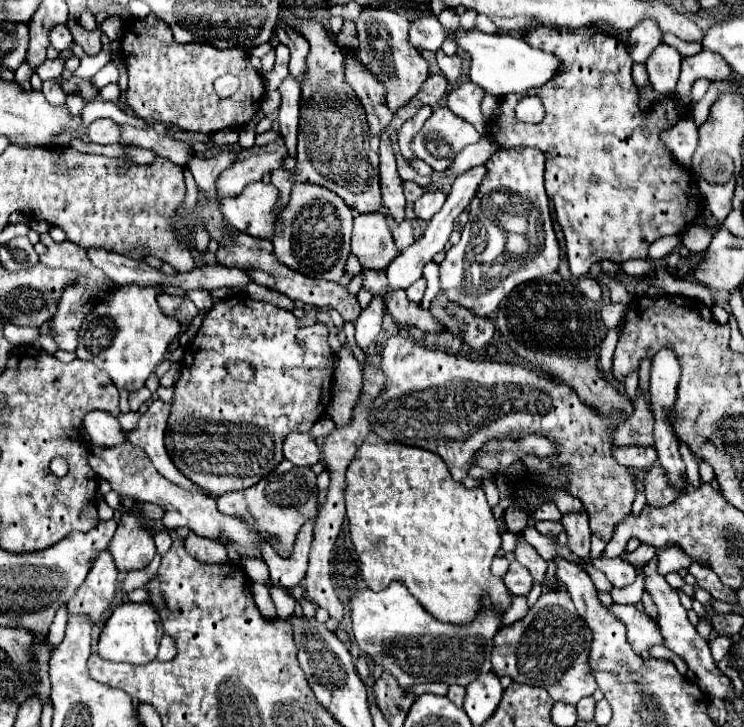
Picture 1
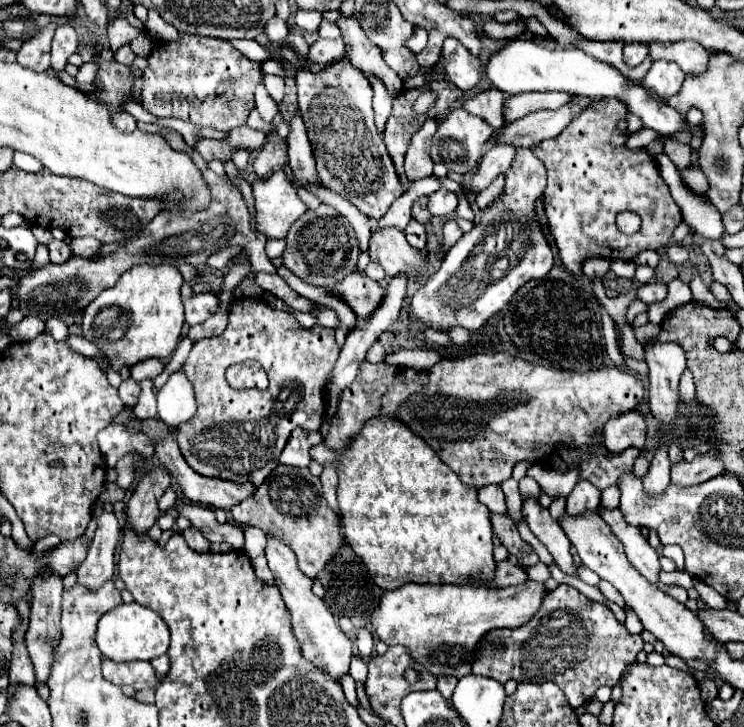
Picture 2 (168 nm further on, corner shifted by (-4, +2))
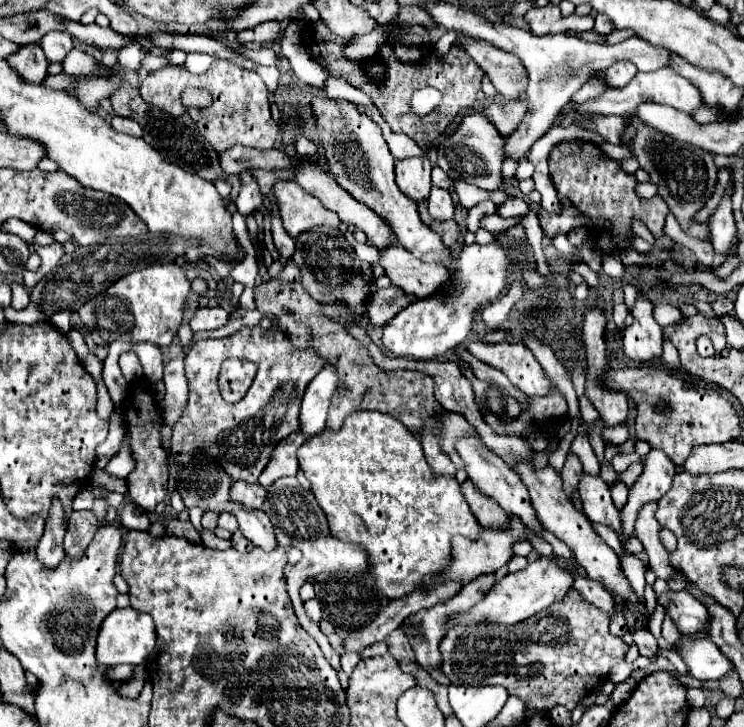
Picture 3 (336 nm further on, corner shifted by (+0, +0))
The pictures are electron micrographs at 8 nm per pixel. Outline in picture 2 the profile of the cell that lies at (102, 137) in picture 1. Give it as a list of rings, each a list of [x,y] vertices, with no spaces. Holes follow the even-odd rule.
[[[116,111],[116,113],[112,115],[112,123],[114,123],[120,131],[134,131],[134,129],[136,129],[136,119],[134,119],[130,113],[126,113],[126,111]]]

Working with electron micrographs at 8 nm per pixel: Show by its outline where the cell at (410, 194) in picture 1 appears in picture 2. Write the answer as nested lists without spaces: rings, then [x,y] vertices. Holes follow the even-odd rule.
[[[420,197],[420,199],[414,203],[414,207],[412,207],[412,217],[414,217],[416,221],[420,221],[420,223],[430,223],[430,221],[432,221],[430,211],[426,209],[426,197]]]

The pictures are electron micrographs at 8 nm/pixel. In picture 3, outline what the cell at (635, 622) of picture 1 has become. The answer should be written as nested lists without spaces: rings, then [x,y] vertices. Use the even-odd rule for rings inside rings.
[[[574,589],[562,601],[514,627],[494,623],[458,627],[440,641],[442,671],[452,685],[502,685],[536,711],[550,711],[556,705],[572,711],[582,695],[608,679],[610,669],[624,661],[626,651],[628,645],[610,635],[608,617]]]

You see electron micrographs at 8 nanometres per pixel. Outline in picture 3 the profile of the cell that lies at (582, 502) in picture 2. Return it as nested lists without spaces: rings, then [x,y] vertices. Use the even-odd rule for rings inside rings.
[[[568,455],[566,457],[566,465],[562,469],[562,483],[564,483],[564,493],[572,499],[572,495],[578,491],[578,483],[580,483],[580,475],[584,475],[582,471],[582,463],[576,455]]]

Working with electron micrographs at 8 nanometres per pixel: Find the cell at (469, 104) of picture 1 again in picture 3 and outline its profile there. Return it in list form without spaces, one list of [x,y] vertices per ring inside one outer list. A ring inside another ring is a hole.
[[[508,101],[508,103],[502,103],[502,105],[490,103],[478,113],[484,115],[488,121],[492,121],[492,125],[506,137],[522,121],[522,117],[526,113],[526,103],[524,101]]]

